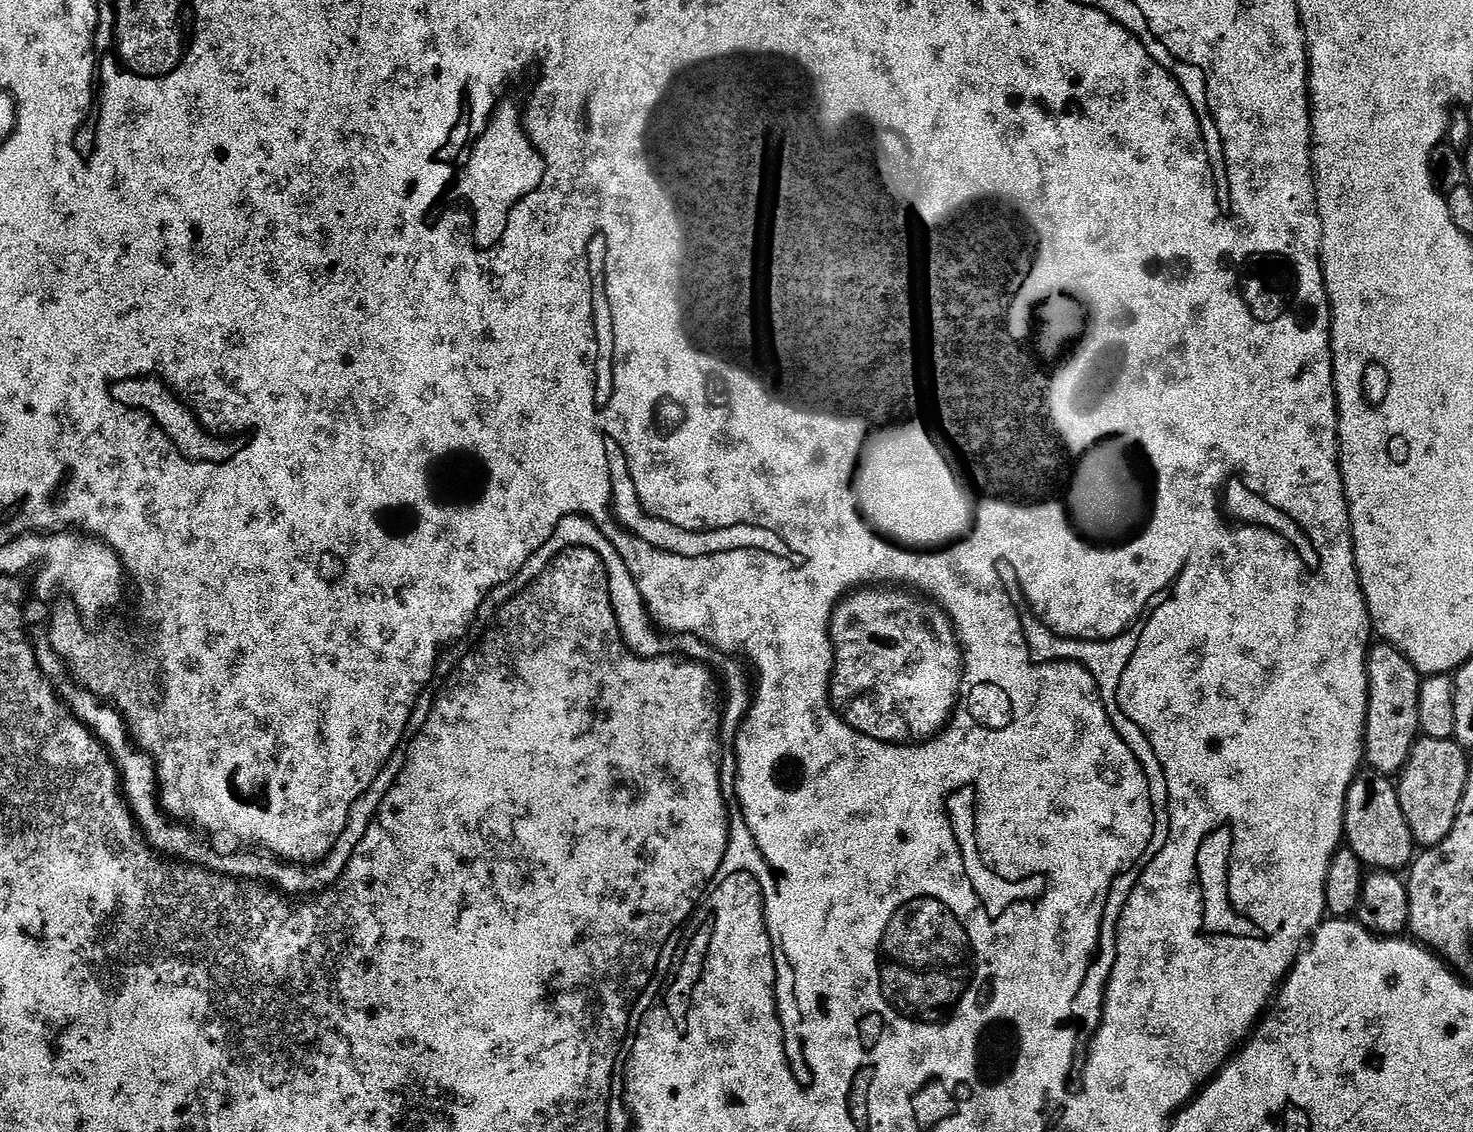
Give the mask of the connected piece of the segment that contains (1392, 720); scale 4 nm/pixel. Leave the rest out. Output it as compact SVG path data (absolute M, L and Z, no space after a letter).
M1376 642L1369 647L1368 717L1364 723L1364 758L1367 767L1379 775L1392 778L1399 774L1421 735L1418 718L1421 679L1421 673L1394 646Z

